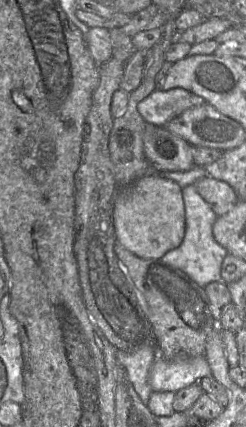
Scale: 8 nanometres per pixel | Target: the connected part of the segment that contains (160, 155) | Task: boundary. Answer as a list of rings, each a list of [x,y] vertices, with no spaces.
[[[148,124],[143,134],[143,148],[154,171],[188,171],[195,164],[192,145],[165,127]]]

